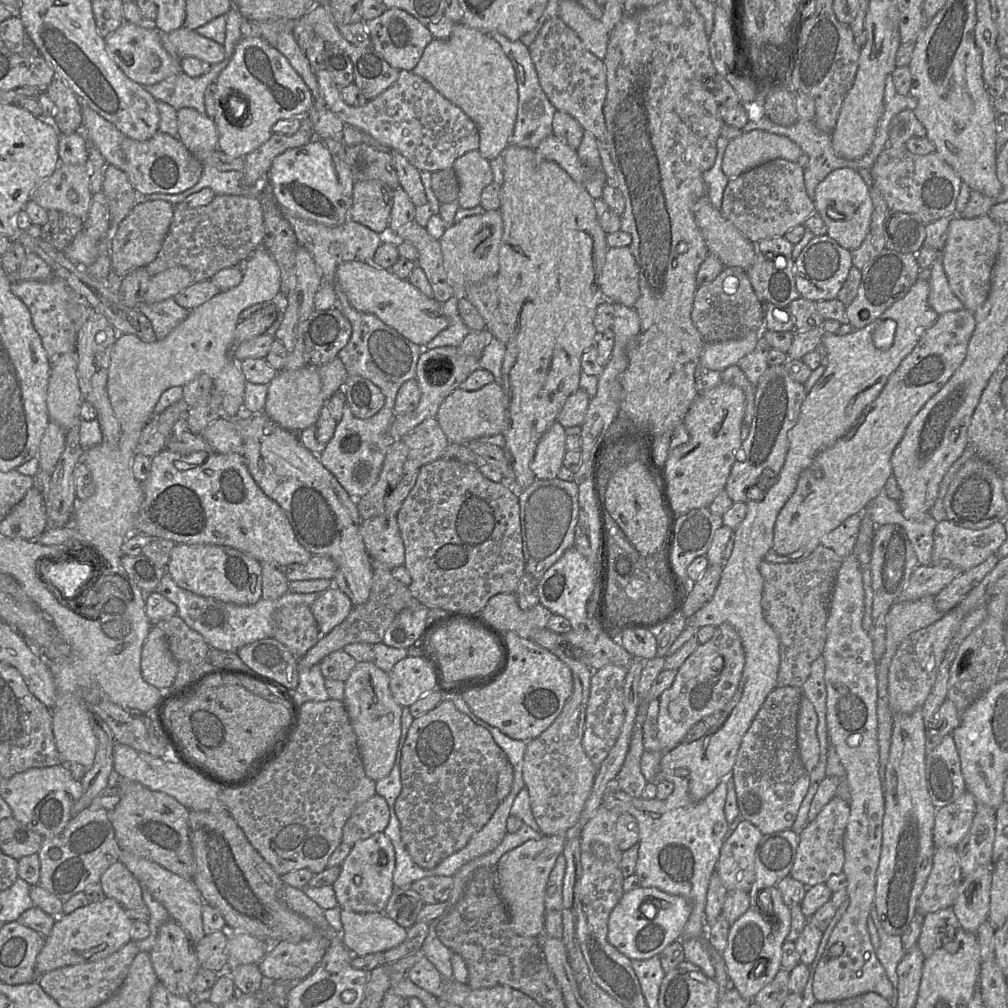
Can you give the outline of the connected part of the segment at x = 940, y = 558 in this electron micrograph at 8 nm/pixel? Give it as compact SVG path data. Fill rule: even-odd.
M949 520L937 522L933 534L932 566L956 567L962 572L973 568L990 555L997 552L1004 542L1006 529L1004 521L997 521L981 529L970 529L959 526Z

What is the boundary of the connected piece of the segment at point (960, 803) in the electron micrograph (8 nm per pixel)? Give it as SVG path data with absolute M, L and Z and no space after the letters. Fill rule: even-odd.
M968 790L954 802L937 808L933 829L935 848L957 847L969 831L975 812L976 801Z

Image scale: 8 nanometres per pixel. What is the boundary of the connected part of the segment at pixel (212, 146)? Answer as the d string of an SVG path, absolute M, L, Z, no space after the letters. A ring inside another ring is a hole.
M192 108L176 111L178 138L189 152L201 162L213 150L218 149L218 134L212 118Z

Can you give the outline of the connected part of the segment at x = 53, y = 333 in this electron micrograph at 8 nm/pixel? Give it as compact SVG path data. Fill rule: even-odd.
M57 277L47 281L12 280L10 290L28 308L50 364L54 358L76 350L78 331L92 311L95 311L83 298Z

